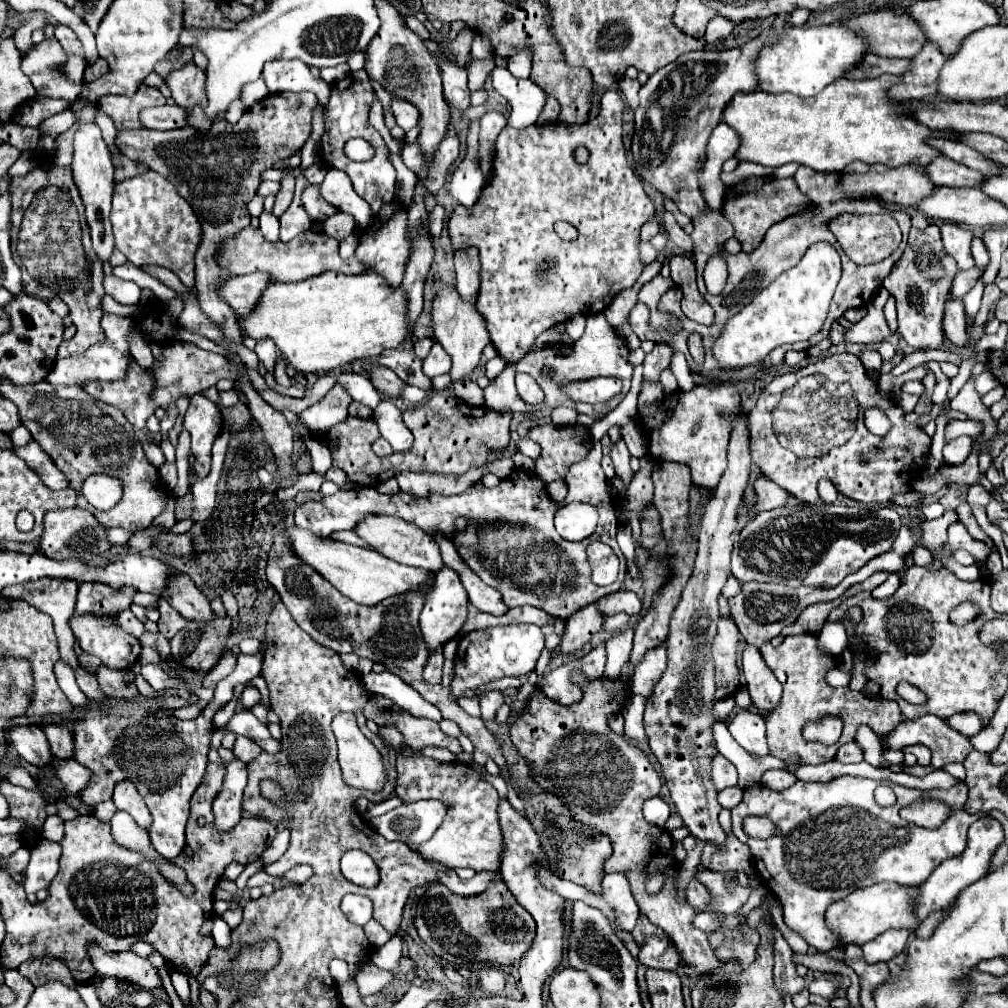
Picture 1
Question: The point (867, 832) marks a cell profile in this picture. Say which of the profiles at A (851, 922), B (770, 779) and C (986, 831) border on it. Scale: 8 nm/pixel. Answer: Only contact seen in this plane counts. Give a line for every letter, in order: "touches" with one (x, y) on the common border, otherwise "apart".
A: touches (852, 892)
B: touches (777, 789)
C: touches (953, 856)

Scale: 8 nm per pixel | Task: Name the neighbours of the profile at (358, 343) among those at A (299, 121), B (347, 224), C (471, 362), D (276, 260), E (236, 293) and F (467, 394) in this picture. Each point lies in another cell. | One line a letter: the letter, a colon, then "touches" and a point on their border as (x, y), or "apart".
A: touches (240, 327)
B: apart
C: apart
D: touches (320, 274)
E: touches (257, 302)
F: apart

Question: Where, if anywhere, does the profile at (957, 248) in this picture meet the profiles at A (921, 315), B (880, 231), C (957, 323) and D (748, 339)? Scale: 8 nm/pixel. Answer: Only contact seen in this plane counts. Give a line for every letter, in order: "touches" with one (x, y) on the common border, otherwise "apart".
A: touches (945, 250)
B: apart
C: apart
D: apart

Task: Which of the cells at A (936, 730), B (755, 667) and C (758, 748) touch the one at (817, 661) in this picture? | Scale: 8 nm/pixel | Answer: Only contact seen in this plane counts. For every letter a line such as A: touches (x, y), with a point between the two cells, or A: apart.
A: touches (890, 733)
B: touches (776, 680)
C: touches (765, 734)

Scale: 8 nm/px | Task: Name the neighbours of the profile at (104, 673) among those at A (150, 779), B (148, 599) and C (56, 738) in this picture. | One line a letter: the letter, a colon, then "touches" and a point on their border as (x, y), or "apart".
A: touches (125, 700)
B: apart
C: apart

